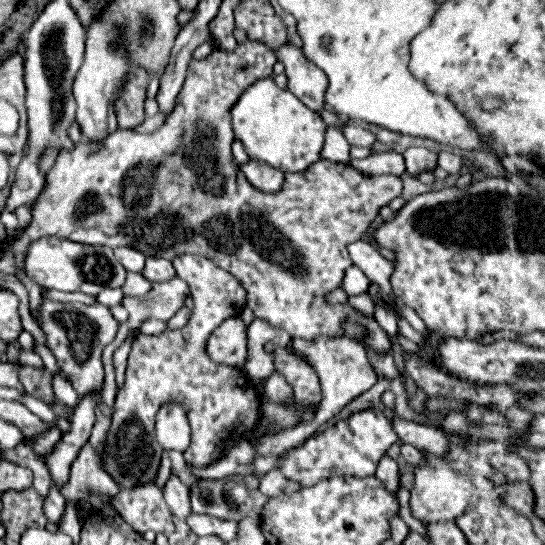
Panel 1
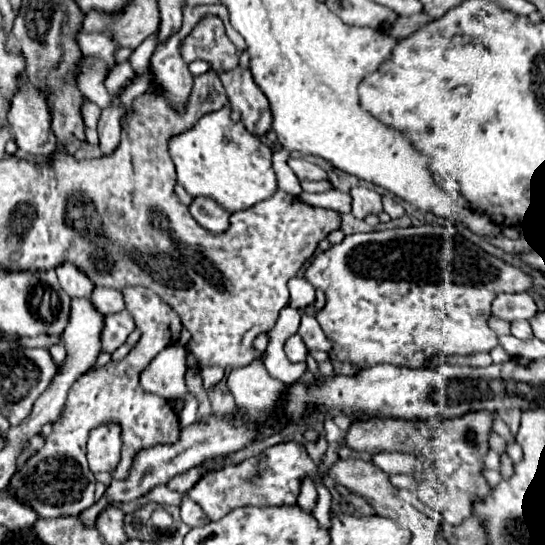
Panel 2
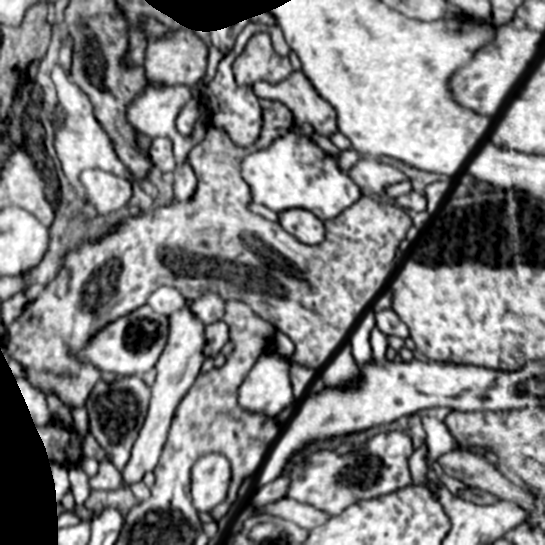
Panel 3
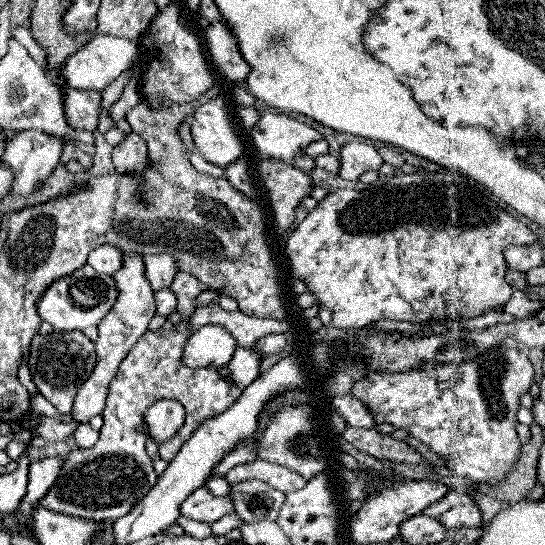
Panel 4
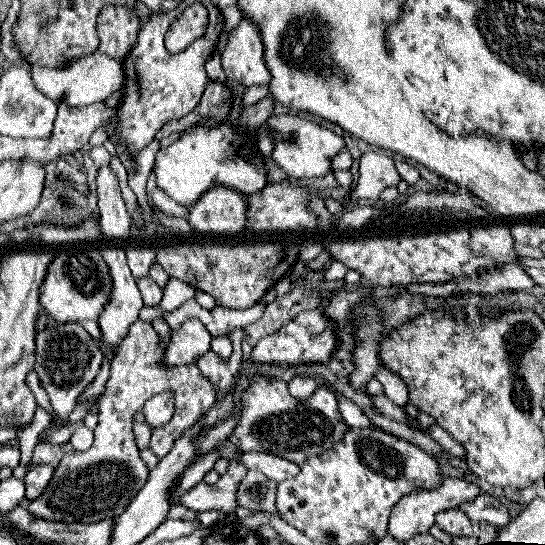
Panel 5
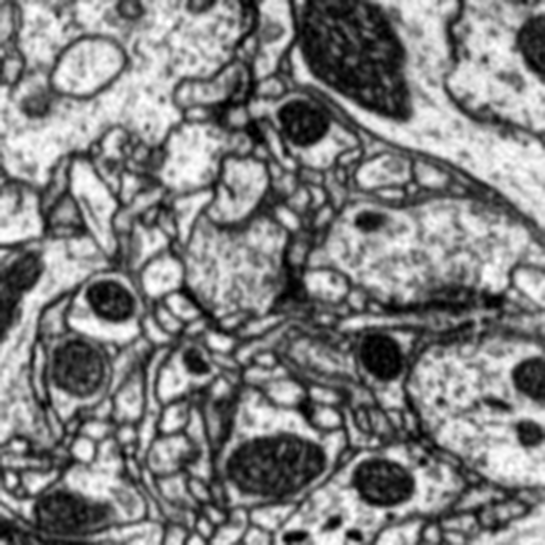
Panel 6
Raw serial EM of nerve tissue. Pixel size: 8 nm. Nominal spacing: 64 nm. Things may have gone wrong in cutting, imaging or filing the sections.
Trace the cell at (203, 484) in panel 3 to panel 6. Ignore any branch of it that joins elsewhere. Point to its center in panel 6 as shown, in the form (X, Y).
(174, 420)

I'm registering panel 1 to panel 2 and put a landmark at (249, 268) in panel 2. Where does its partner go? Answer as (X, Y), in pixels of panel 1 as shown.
(304, 230)

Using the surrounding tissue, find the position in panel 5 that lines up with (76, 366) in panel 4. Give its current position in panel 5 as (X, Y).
(75, 366)

